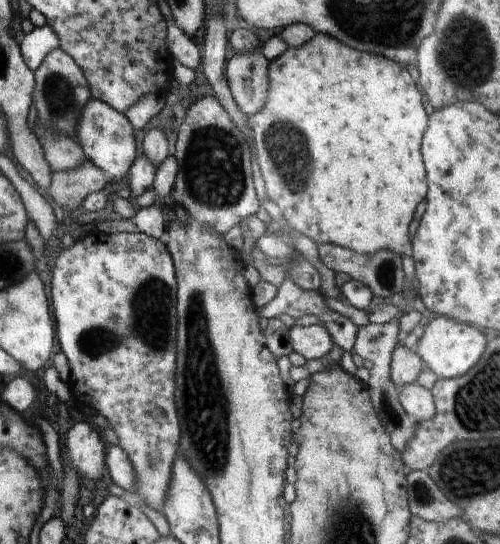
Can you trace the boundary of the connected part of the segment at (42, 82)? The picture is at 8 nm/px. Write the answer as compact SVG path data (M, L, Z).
M59 47L46 55L42 65L33 71L33 76L35 84L32 102L38 115L39 128L49 131L52 137L67 137L77 142L78 124L81 122L85 107L93 99L79 65Z

